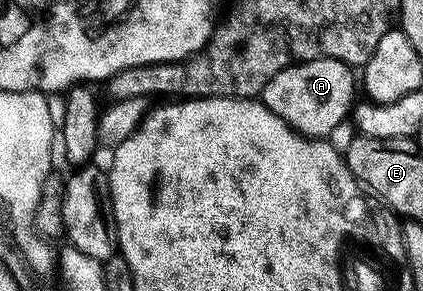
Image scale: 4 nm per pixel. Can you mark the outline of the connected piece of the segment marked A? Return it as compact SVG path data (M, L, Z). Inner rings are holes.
M316 58L300 60L289 64L260 93L260 103L272 114L279 116L284 123L301 136L326 138L329 132L351 115L356 103L354 96L355 69L336 58Z

